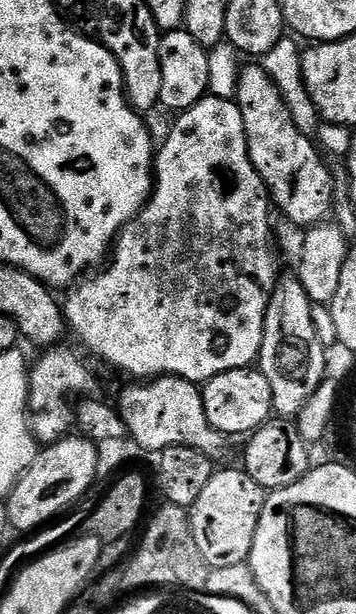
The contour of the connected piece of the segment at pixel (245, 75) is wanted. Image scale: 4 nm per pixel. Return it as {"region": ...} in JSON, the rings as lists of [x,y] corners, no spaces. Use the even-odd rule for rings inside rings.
{"region":[[[243,67],[238,74],[236,103],[244,118],[244,134],[252,166],[266,183],[273,207],[278,208],[302,230],[321,224],[331,215],[334,202],[334,174],[326,165],[319,145],[307,133],[301,132],[265,67]]]}

